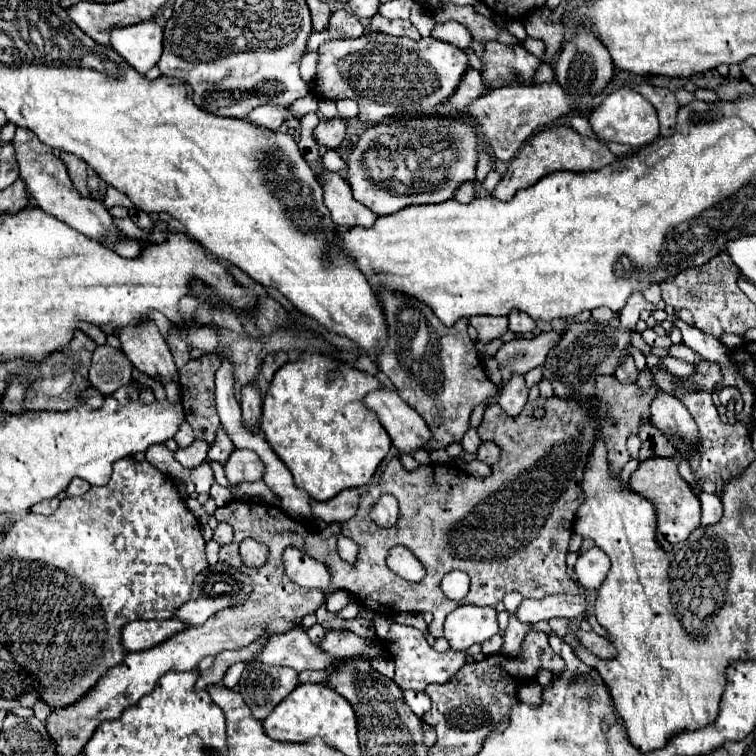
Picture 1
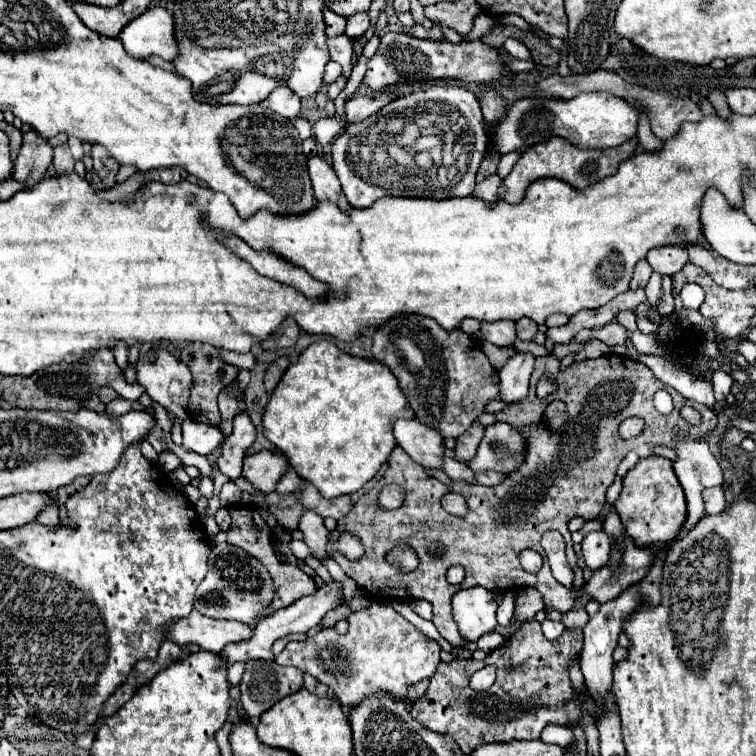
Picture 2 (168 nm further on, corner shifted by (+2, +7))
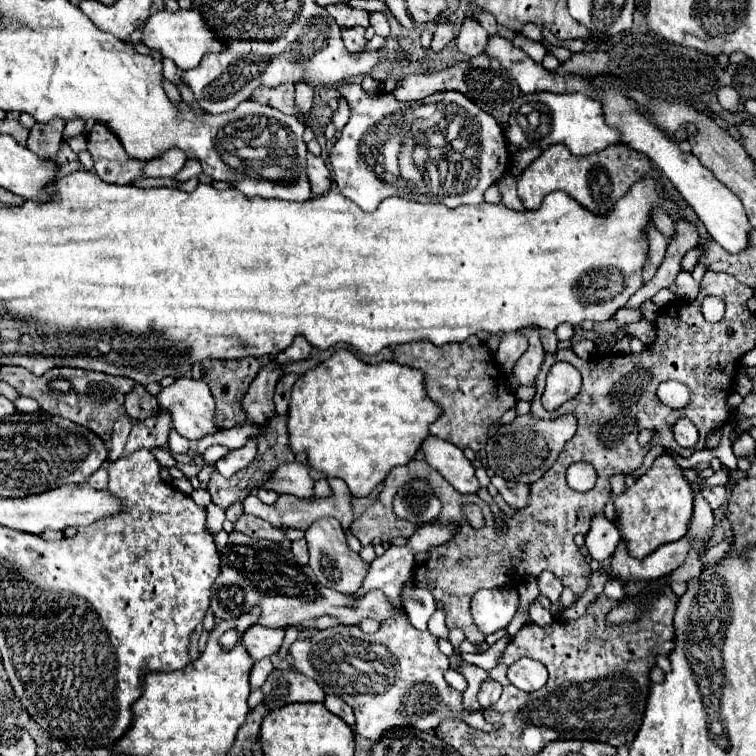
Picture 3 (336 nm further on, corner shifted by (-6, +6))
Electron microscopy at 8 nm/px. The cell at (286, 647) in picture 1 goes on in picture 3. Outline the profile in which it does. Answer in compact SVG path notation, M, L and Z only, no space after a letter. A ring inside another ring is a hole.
M397 610L391 618L383 620L379 630L375 634L363 634L357 626L333 626L327 630L319 630L311 634L309 640L297 640L291 644L289 654L293 656L293 670L313 678L327 694L335 694L341 700L345 700L357 718L355 732L369 740L379 740L381 732L387 732L397 726L413 726L417 730L433 730L437 724L445 718L461 716L467 724L473 728L483 730L485 718L481 712L475 716L471 714L457 714L463 710L461 706L461 692L453 690L445 680L443 674L449 668L449 658L439 650L437 636L433 636L429 630L421 632L411 622L409 616L403 610Z

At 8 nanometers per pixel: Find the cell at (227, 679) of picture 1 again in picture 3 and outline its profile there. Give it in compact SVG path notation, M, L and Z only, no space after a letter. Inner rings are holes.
M269 658L255 662L255 664L253 664L253 668L251 668L251 674L249 674L251 690L261 688L261 684L267 680L267 676L269 676L269 672L271 672L271 670L273 670L273 664L271 664L271 660L269 660Z

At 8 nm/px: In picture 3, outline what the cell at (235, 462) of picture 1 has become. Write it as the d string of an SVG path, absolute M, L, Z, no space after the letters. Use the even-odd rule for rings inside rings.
M285 462L269 474L269 478L263 482L261 488L273 490L277 494L293 494L299 498L309 498L313 496L313 476L307 474L307 464Z

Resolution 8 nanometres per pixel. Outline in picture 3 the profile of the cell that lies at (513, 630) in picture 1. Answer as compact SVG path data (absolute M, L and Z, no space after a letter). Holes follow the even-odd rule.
M543 572L537 578L537 584L539 584L539 592L549 598L551 606L555 606L557 600L559 600L559 596L561 596L561 590L563 590L561 580L557 580L557 576L553 576L551 572Z

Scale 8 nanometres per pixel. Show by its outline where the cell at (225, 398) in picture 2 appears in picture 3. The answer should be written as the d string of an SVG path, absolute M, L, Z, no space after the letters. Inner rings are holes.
M269 362L263 366L257 374L257 378L251 382L247 394L243 396L243 412L247 414L247 422L263 426L267 418L273 416L275 406L273 406L273 390L279 380L281 372L275 362Z

